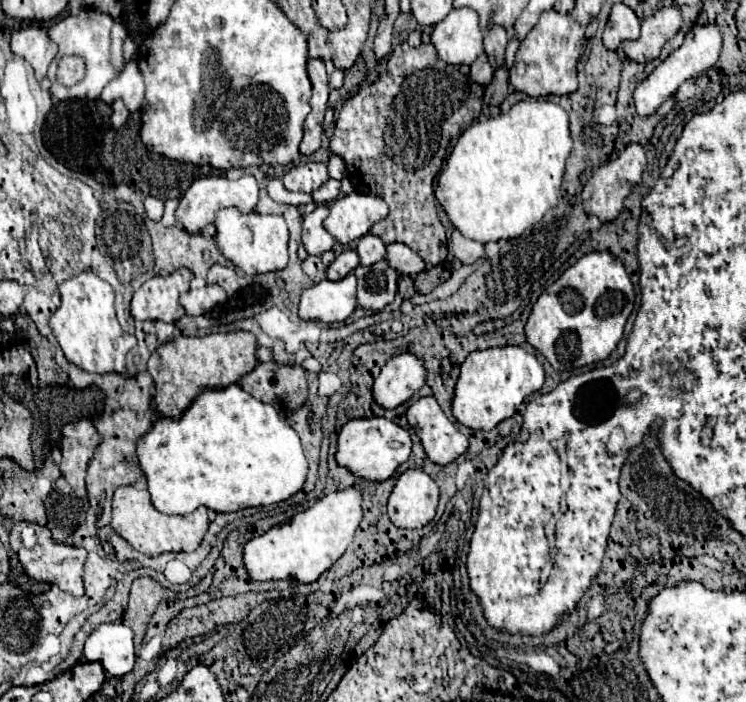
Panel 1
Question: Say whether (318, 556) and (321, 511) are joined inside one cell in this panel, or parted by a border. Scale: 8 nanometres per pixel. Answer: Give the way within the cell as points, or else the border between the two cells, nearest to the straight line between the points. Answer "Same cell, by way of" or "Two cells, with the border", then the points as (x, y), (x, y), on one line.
Same cell, by way of (310, 534)

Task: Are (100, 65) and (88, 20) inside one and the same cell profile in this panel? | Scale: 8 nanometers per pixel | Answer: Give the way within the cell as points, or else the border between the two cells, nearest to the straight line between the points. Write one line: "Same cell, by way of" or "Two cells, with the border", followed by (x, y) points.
Same cell, by way of (88, 44)

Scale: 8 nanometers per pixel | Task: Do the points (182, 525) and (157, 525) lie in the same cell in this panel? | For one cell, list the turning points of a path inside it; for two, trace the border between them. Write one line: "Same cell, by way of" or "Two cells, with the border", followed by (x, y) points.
Same cell, by way of (171, 537)

